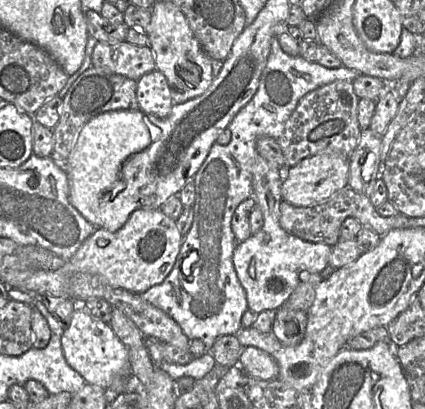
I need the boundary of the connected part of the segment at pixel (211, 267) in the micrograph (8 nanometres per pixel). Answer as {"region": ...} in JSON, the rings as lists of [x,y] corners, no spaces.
{"region":[[[278,36],[272,38],[270,54],[258,89],[228,126],[232,133],[231,141],[227,145],[214,143],[193,177],[193,223],[183,238],[174,267],[162,283],[140,294],[144,300],[174,319],[190,341],[200,339],[204,342],[206,353],[188,364],[155,364],[155,367],[167,372],[175,381],[186,376],[195,380],[202,379],[216,366],[212,354],[215,340],[223,335],[237,335],[242,329],[241,319],[248,310],[248,303],[233,264],[233,253],[238,241],[232,231],[231,220],[238,205],[253,197],[257,139],[270,136],[278,140],[298,102],[307,93],[334,81],[352,82],[361,74],[344,65],[327,68],[318,62],[309,62],[300,55],[290,56],[282,50]]]}

